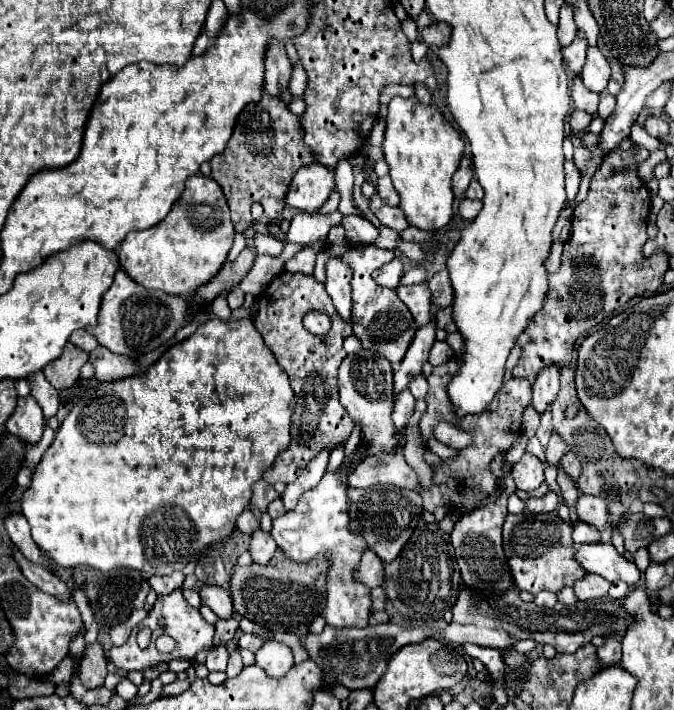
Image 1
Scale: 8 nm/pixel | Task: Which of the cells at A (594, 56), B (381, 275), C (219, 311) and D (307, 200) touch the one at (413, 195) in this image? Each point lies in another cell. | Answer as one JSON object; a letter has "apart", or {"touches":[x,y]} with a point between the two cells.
{"A":"apart","B":"apart","C":"apart","D":"apart"}

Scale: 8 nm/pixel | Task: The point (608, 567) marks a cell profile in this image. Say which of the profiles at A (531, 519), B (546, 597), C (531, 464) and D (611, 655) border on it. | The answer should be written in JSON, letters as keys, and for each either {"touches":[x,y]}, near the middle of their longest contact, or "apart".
{"A":{"touches":[577,561]},"B":"apart","C":"apart","D":"apart"}

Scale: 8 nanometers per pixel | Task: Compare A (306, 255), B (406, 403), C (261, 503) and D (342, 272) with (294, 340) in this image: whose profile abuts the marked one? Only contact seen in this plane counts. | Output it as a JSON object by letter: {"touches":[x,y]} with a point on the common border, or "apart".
{"A":{"touches":[297,272]},"B":"apart","C":{"touches":[267,481]},"D":{"touches":[335,308]}}

